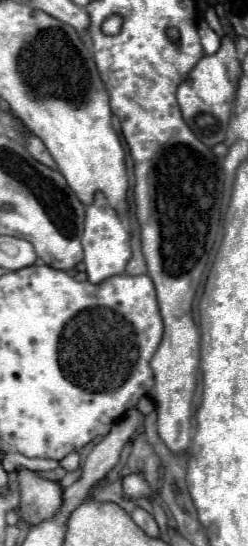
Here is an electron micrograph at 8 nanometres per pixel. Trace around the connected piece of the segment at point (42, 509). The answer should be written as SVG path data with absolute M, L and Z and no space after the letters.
M17 467L19 481L19 513L27 525L39 525L45 519L51 519L59 513L63 505L63 487L59 481L51 481L41 477L39 473Z

